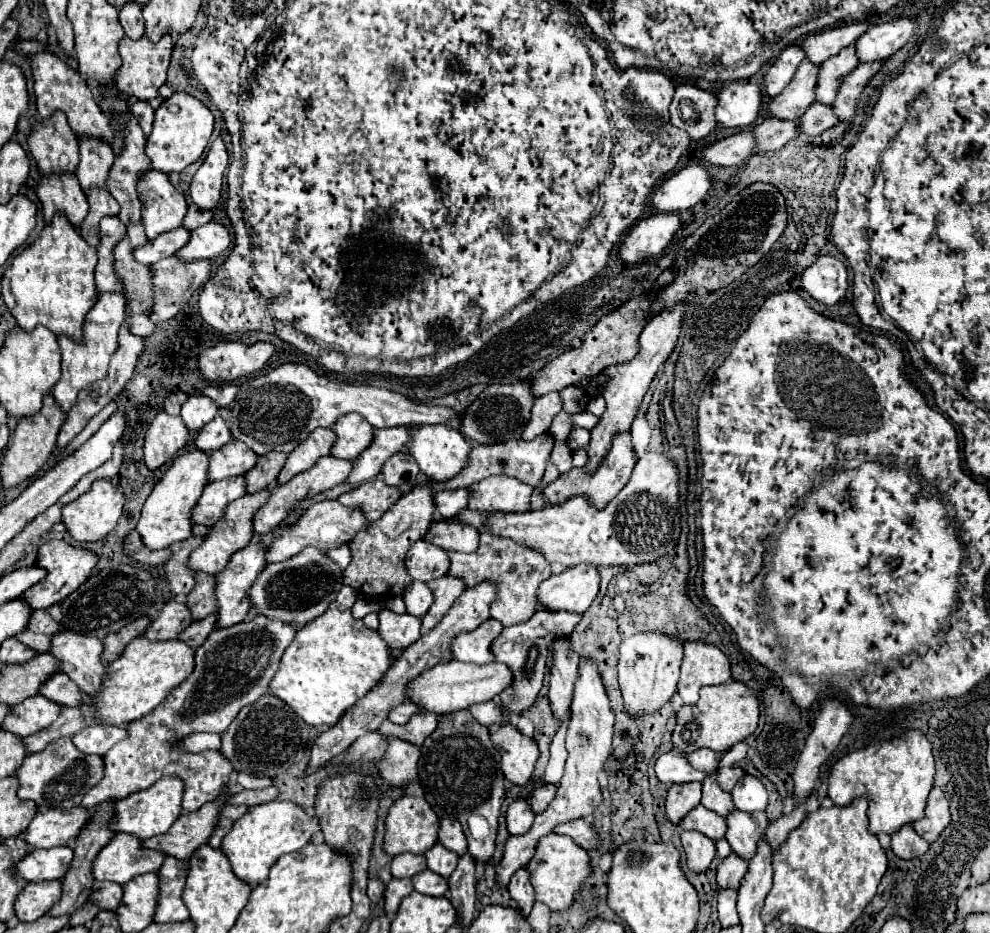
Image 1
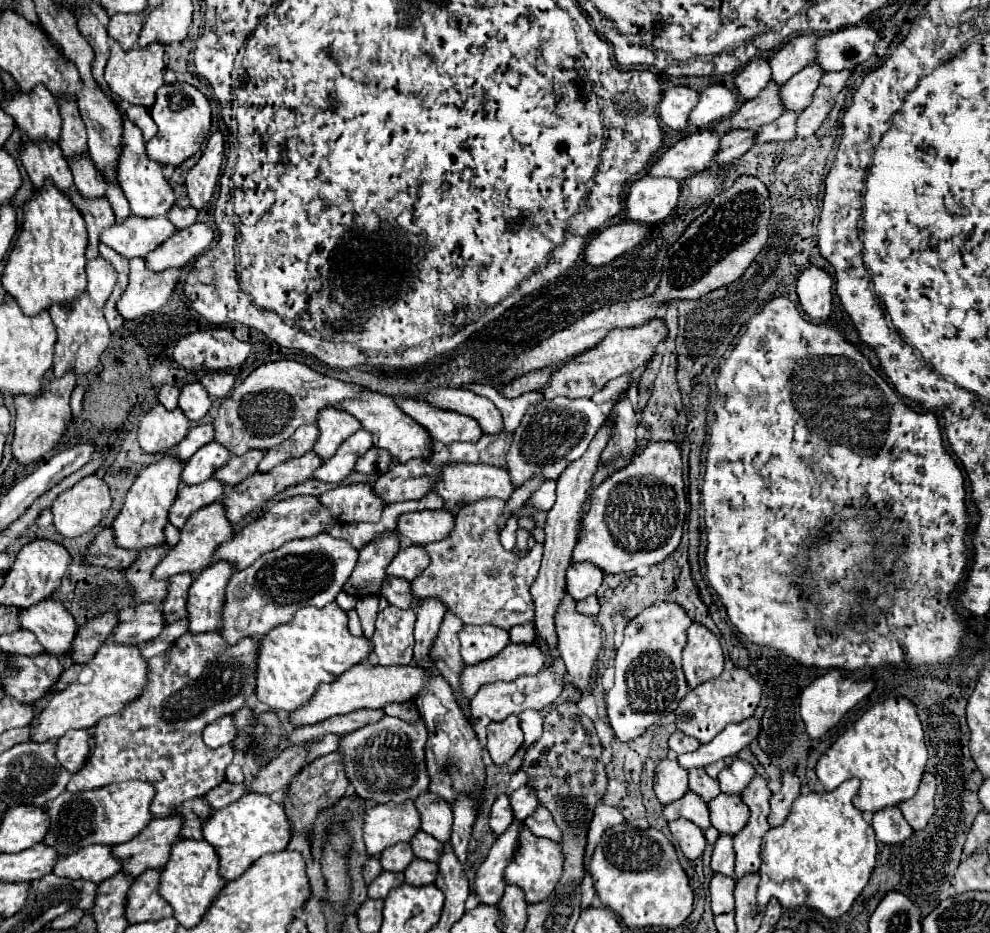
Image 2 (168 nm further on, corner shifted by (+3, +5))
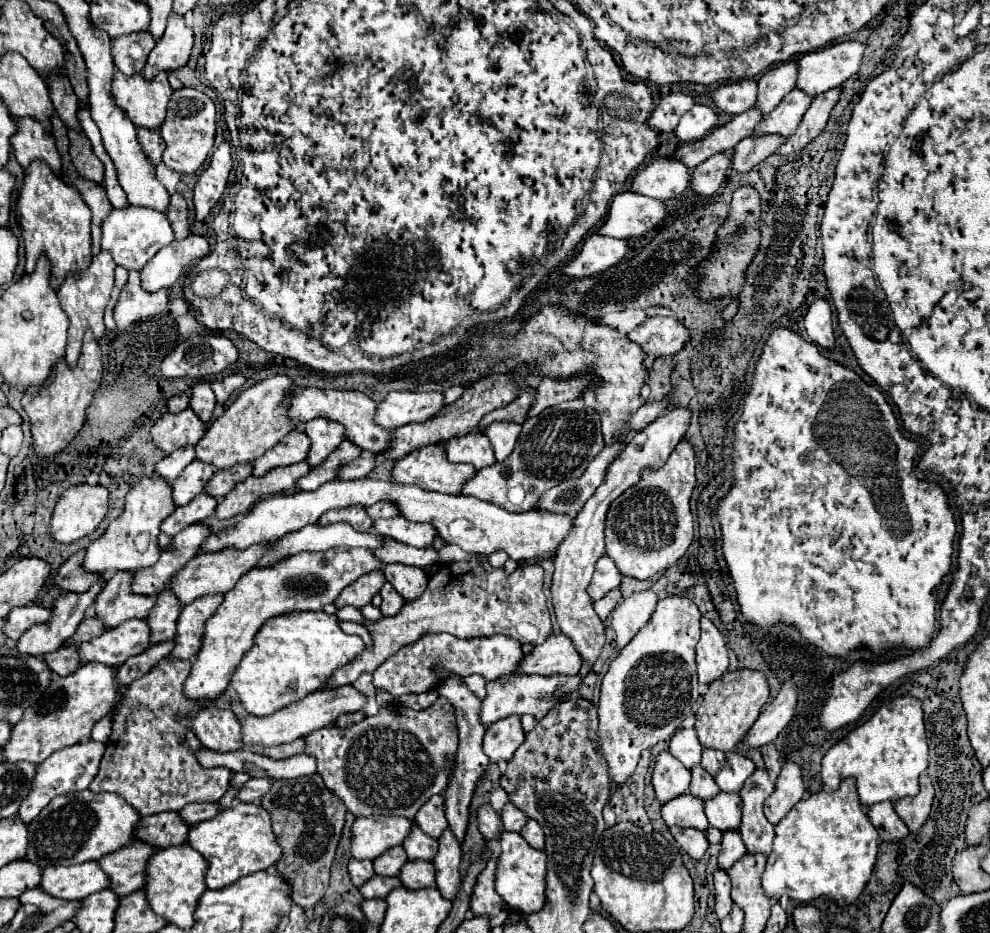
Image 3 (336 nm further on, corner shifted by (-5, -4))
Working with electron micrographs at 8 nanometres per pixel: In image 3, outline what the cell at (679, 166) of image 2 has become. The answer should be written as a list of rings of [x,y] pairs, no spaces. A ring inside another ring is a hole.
[[[653,159],[635,175],[631,191],[637,195],[667,201],[687,189],[689,177],[691,169],[683,163],[671,159]]]

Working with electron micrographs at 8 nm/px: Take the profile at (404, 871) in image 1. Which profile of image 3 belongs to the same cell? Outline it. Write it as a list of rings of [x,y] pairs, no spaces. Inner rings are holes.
[[[399,845],[387,849],[383,855],[373,859],[375,873],[383,875],[383,877],[395,877],[395,875],[399,875],[399,871],[401,871],[401,867],[405,863],[407,863],[407,855],[405,855],[403,847],[399,847]]]

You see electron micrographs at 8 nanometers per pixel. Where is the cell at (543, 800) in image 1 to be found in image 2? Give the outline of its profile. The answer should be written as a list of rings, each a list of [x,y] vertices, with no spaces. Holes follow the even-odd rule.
[[[523,786],[511,794],[511,808],[517,820],[525,820],[527,816],[531,816],[537,806],[539,806],[537,794],[529,790],[529,786]]]

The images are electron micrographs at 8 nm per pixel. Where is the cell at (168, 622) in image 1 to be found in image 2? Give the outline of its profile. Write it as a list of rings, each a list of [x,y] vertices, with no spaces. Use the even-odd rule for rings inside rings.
[[[139,604],[135,608],[135,618],[131,622],[121,622],[111,638],[121,644],[137,644],[149,642],[151,638],[157,638],[165,626],[163,622],[163,610],[157,604]]]

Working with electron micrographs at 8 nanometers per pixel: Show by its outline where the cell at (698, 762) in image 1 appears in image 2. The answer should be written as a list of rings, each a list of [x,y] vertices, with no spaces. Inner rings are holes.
[[[675,732],[675,734],[669,738],[669,748],[671,748],[675,754],[695,752],[699,746],[701,746],[699,740],[695,740],[695,738],[691,738],[691,736],[685,736],[683,732]]]

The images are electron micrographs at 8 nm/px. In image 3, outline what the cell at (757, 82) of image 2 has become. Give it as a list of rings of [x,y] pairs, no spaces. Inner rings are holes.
[[[741,79],[735,83],[727,83],[717,87],[713,93],[713,103],[717,111],[727,115],[739,115],[751,109],[757,101],[757,83],[753,79]]]

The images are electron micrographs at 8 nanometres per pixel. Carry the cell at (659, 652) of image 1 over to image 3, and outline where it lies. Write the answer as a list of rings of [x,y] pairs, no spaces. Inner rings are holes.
[[[671,595],[657,603],[651,619],[611,661],[599,697],[599,753],[607,761],[613,785],[623,785],[635,771],[643,749],[669,739],[699,699],[695,645],[701,613],[689,597]]]

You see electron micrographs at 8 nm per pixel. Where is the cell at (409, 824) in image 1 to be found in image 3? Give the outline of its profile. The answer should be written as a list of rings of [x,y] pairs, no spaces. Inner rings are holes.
[[[357,817],[351,827],[353,859],[375,859],[383,851],[401,845],[411,825],[403,817]]]

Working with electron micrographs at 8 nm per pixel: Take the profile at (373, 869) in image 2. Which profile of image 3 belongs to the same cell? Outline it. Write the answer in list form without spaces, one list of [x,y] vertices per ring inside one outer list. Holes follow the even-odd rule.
[[[351,859],[349,865],[347,865],[347,869],[349,869],[351,883],[353,883],[355,887],[361,887],[367,879],[371,879],[371,877],[375,875],[371,861],[357,861],[357,859]]]

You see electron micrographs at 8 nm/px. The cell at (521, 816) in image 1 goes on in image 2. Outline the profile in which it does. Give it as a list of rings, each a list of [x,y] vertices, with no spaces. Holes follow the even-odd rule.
[[[501,794],[495,800],[495,804],[491,806],[491,820],[489,820],[489,824],[491,824],[491,830],[495,834],[503,834],[511,826],[511,822],[513,822],[513,818],[511,818],[511,802],[507,802],[507,798],[509,798],[507,794]]]

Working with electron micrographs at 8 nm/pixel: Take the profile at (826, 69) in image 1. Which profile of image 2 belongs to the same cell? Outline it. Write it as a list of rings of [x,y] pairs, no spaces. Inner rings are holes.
[[[809,64],[801,72],[797,72],[791,80],[787,80],[781,88],[781,100],[787,106],[787,110],[803,112],[815,94],[815,86],[819,86],[819,78],[823,76],[823,70],[819,66]]]

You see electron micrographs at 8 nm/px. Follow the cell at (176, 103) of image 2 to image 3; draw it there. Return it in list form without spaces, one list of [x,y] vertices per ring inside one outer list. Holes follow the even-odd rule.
[[[183,87],[173,91],[169,105],[167,105],[167,119],[163,127],[159,129],[161,137],[165,139],[165,151],[163,151],[163,163],[179,173],[195,173],[205,157],[209,155],[215,139],[215,105],[213,101],[191,87]]]

